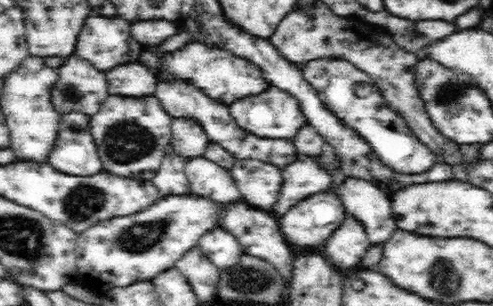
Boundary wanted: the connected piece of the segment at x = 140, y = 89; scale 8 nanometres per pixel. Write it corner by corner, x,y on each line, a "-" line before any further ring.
122,65
122,69
114,69
106,73
106,79
110,81
110,93
122,95
122,97
150,97
155,90
155,81
152,73
138,65

